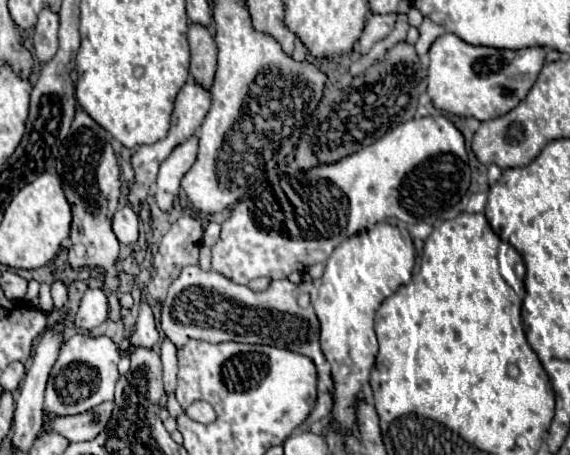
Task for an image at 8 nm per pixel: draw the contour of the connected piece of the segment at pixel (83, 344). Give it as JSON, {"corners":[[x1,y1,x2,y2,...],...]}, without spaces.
{"corners":[[81,333,73,335,63,343,57,363,51,369,43,409,51,415,77,415,93,409,103,401,111,401,115,383,119,381,117,363,119,349,109,337,91,337]]}

